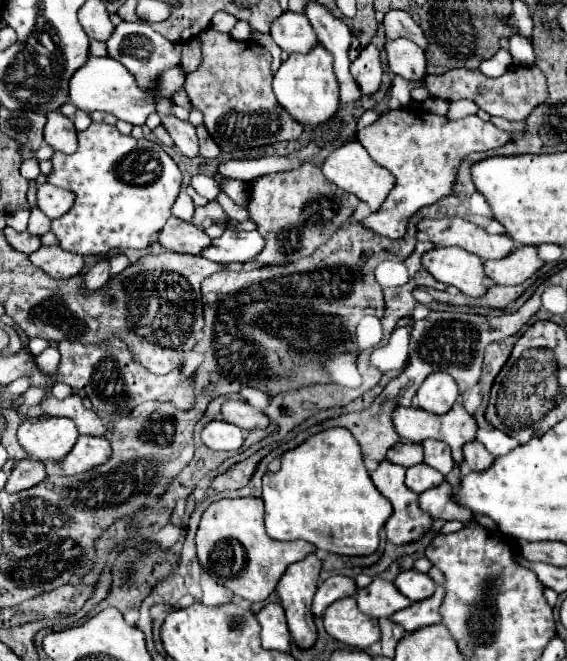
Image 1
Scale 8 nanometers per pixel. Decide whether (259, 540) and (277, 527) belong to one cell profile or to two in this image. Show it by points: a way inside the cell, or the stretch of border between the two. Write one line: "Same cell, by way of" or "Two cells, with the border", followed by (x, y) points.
Two cells, with the border (262, 497), (264, 505), (263, 521), (265, 522), (268, 536), (272, 540), (280, 542), (305, 540), (313, 544), (317, 549)

